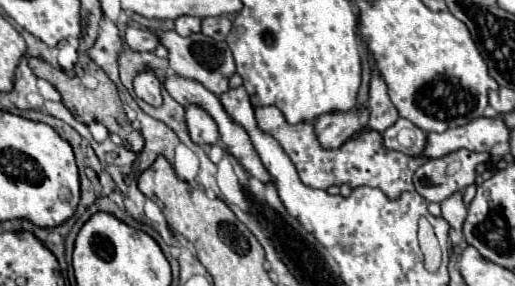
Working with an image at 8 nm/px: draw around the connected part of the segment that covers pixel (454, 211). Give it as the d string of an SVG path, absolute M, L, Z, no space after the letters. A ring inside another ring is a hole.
M454 193L452 197L444 199L440 207L442 207L442 217L446 217L446 221L450 223L452 249L460 249L462 247L462 223L468 211L462 203L462 193Z

